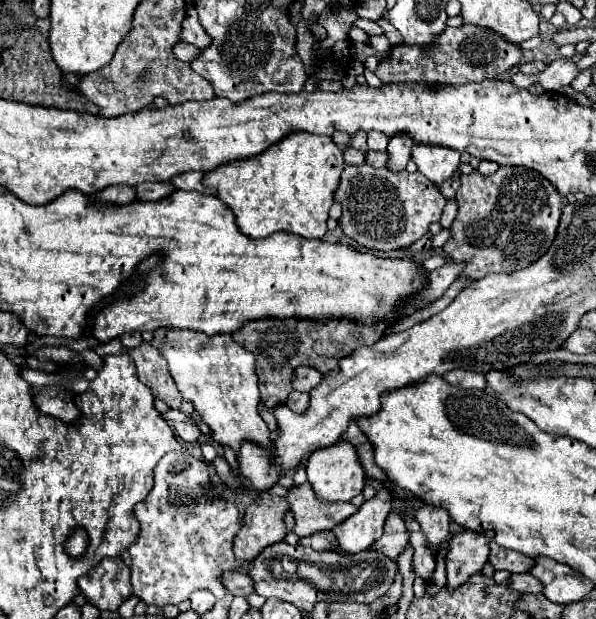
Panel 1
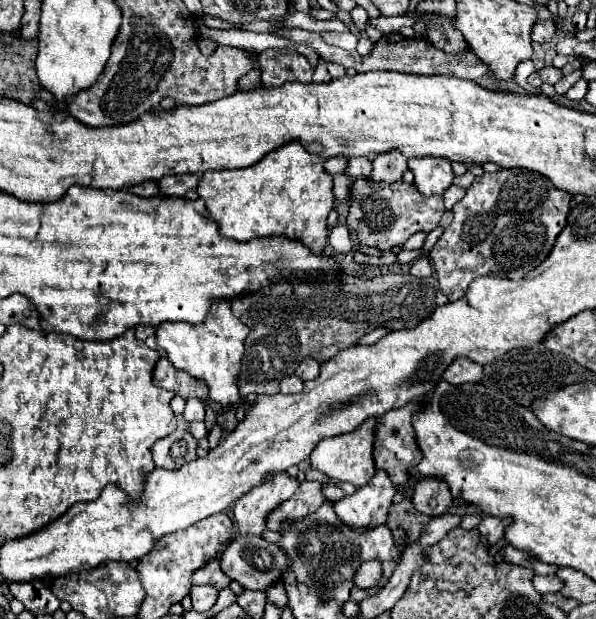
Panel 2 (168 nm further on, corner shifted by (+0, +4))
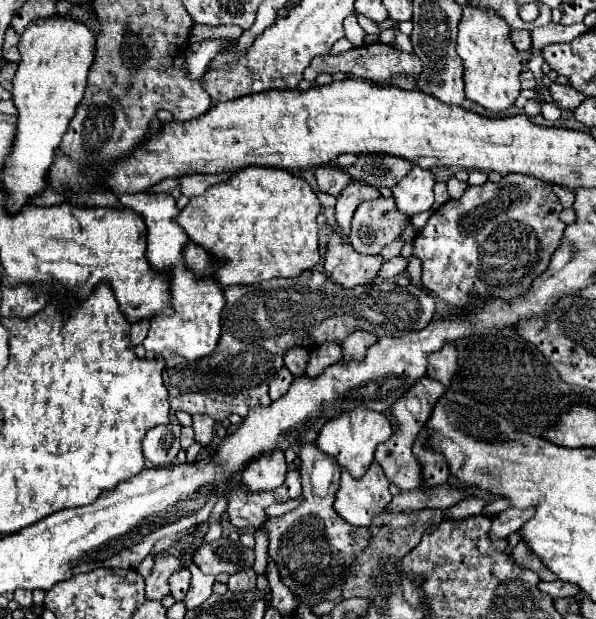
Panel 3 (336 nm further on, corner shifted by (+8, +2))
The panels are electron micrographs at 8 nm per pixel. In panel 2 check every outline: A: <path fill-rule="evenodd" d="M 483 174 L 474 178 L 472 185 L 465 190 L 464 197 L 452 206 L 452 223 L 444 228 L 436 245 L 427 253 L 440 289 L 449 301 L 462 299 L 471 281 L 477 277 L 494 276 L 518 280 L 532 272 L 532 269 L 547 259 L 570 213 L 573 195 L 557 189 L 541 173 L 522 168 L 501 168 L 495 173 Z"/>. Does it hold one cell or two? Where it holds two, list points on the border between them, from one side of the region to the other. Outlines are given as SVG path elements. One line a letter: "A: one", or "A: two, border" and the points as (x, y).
A: one

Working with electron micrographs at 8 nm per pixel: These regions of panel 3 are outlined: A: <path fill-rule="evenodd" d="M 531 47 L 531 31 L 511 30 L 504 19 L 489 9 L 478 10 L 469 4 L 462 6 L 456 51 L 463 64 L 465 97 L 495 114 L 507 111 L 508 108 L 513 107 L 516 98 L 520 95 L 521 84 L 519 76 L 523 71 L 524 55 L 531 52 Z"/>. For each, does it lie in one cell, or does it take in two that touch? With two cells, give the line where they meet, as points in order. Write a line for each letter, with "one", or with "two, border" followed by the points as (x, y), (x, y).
A: two, border (511, 30), (509, 32), (510, 42), (523, 55)

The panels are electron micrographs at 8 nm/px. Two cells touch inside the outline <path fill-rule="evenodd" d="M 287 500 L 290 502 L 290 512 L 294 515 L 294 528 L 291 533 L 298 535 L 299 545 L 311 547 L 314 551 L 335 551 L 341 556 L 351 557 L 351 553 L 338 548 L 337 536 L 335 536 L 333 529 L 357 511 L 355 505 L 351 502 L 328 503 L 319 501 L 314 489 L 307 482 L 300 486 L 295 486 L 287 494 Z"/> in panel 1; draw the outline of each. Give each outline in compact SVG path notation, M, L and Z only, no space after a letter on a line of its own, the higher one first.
M310 484L295 486L287 494L290 512L294 515L291 533L305 537L321 531L333 530L336 525L357 511L351 502L328 503L319 501Z
M333 530L321 531L305 537L299 537L298 543L299 545L311 547L314 551L335 551L345 557L351 557L352 555L338 548L337 536L335 536Z

